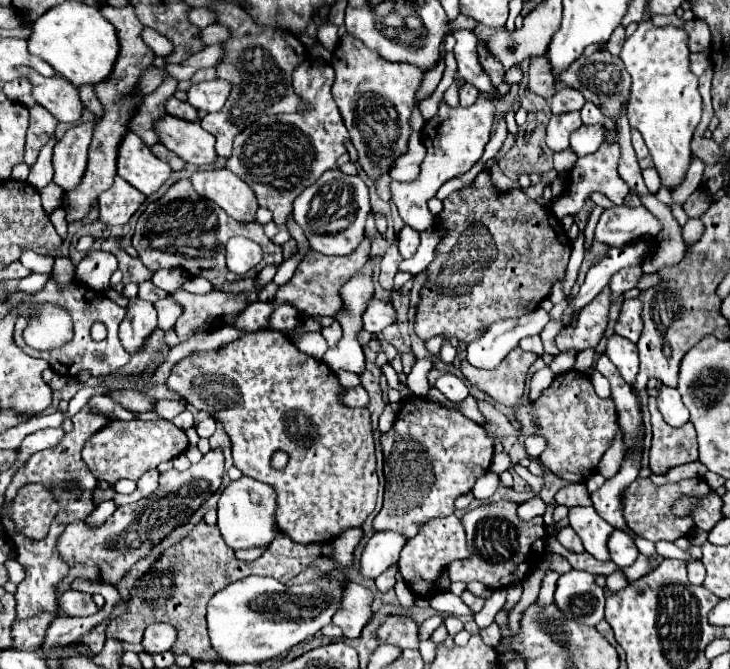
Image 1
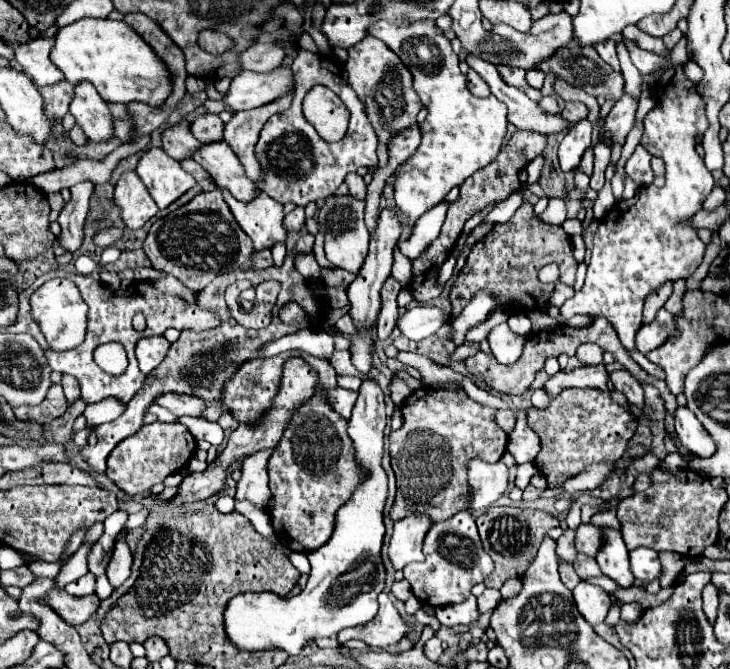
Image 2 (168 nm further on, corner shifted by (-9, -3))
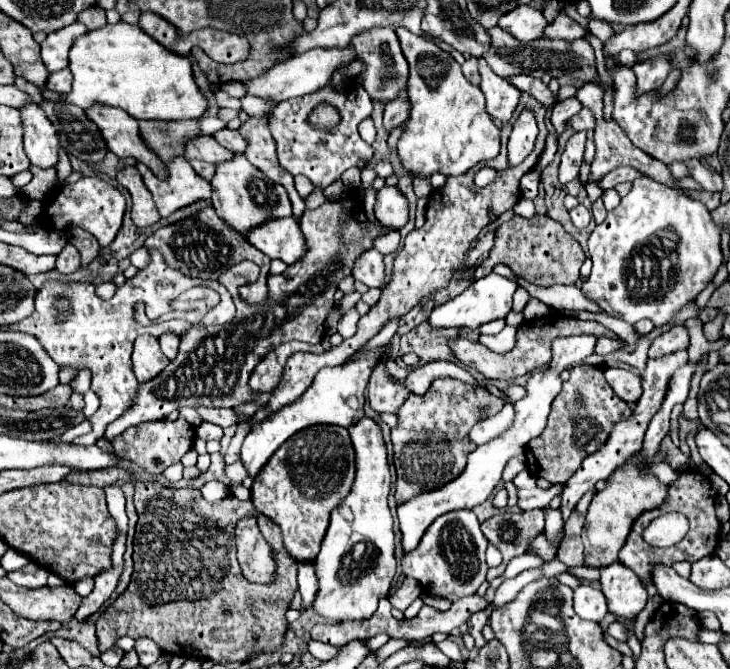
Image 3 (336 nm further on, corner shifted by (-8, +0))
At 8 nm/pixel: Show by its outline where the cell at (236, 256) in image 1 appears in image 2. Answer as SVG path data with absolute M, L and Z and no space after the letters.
M228 189L220 191L238 225L252 239L256 251L262 251L264 247L272 247L276 241L286 239L286 229L282 225L282 205L266 197L264 191L258 191L256 197L246 203L234 199L234 195L228 193Z

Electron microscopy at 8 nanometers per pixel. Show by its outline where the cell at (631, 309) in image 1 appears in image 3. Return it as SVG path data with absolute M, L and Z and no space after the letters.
M675 326L669 332L661 334L657 340L653 340L649 348L649 358L661 358L665 354L677 352L677 350L687 350L689 348L689 334L687 328Z

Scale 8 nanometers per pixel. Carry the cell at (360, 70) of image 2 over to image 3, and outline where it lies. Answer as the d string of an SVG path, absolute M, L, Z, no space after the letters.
M375 26L373 30L357 34L357 38L353 38L351 46L357 50L359 60L365 62L365 66L367 66L367 70L361 74L363 88L367 90L367 94L375 100L391 102L399 94L399 90L403 90L407 86L407 78L409 78L409 66L407 66L403 52L401 52L395 28Z

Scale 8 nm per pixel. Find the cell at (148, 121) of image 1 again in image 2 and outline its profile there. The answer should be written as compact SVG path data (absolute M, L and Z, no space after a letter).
M182 119L180 123L168 127L164 133L162 133L162 149L174 157L174 159L186 159L190 157L190 153L194 149L200 147L200 143L196 141L196 137L190 133L190 127L188 127L188 119Z

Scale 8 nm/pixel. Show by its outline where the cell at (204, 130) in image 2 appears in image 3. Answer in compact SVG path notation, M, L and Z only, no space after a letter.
M219 130L217 134L213 134L213 138L221 144L221 146L225 146L227 150L231 150L231 152L235 152L235 154L243 154L245 150L247 150L247 142L245 142L245 138L241 138L241 134L239 132L235 132L235 130Z

